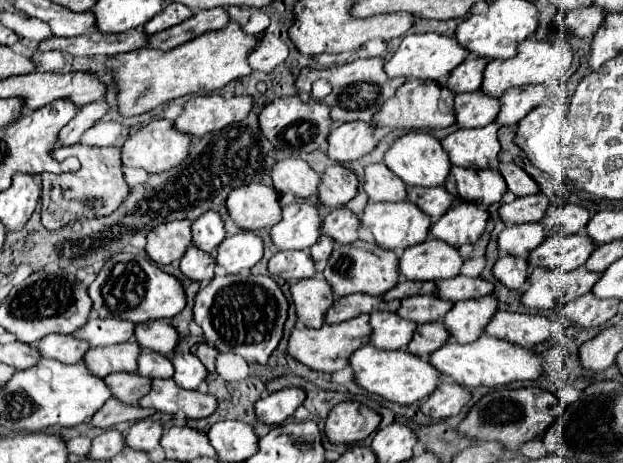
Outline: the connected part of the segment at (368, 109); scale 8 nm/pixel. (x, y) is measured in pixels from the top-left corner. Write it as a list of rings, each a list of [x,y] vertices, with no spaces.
[[[367,58],[367,60],[353,60],[353,62],[343,64],[343,66],[323,68],[323,70],[303,68],[301,74],[299,74],[299,78],[297,78],[299,96],[301,96],[301,100],[311,98],[311,86],[313,86],[313,82],[319,80],[319,78],[325,78],[333,86],[333,92],[327,98],[323,98],[331,106],[333,120],[337,120],[339,124],[353,122],[353,120],[365,120],[365,122],[369,122],[369,120],[373,120],[375,112],[385,104],[385,100],[389,100],[395,94],[395,90],[405,82],[403,76],[389,78],[383,72],[383,64],[385,64],[383,58]]]

